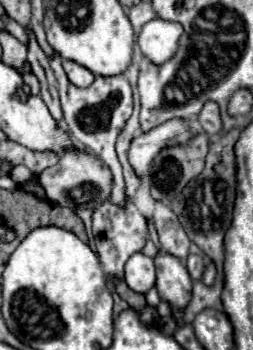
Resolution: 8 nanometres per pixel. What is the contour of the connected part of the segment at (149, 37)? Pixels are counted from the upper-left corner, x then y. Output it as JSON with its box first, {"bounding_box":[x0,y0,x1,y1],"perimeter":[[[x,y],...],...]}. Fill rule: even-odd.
{"bounding_box":[138,19,182,65],"perimeter":[[[152,19],[142,27],[138,35],[138,45],[150,61],[160,65],[168,61],[168,57],[172,57],[172,53],[176,51],[180,33],[182,29],[178,23],[170,23],[164,19]]]}

